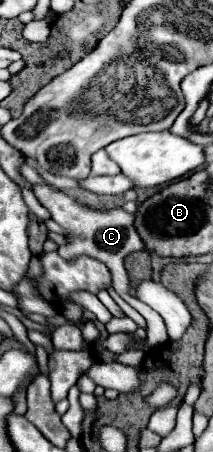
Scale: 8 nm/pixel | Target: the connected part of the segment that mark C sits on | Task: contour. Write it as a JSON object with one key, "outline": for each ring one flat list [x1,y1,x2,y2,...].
{"outline":[[34,186,34,194,38,196,38,200,52,212,52,220,58,222,62,228,68,230,68,236,66,236,67,244,60,245,58,253,66,260,70,261,78,256,92,256,100,262,104,262,110,272,112,272,112,286,114,290,122,298,134,306,144,318,146,318,146,324,148,324,148,344,150,346,156,346,156,344,162,344,168,340,166,336,166,326,160,318,158,312,154,312,152,308,148,308,144,302,140,302,138,298,132,298,128,296,128,290,130,290,130,278,128,278,128,272,124,268,124,258,130,254,130,252,138,252,138,250,146,250,144,248,144,242,140,240,138,232,136,232,136,226,134,226,134,220,136,220,136,214,132,212,126,212,126,210,92,210,88,206,82,206,80,202,76,202,74,198,70,198,66,192,60,192,60,190,54,190,50,186]]}

